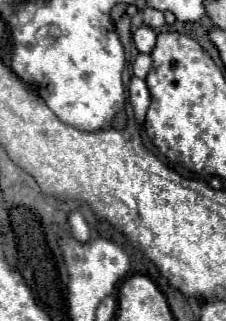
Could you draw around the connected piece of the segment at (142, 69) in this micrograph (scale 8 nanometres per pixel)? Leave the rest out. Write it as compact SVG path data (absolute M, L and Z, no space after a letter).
M140 54L140 56L136 58L136 62L134 62L134 74L136 74L138 78L146 78L146 74L150 72L150 68L152 68L152 58L150 58L150 54Z

